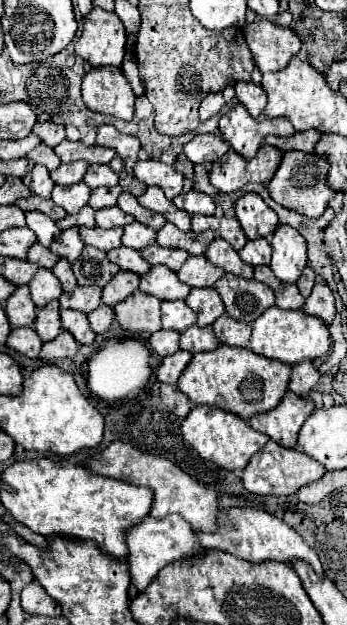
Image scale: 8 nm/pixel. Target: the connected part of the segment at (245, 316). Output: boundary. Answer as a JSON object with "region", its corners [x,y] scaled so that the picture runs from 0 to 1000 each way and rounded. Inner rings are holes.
{"region":[[[648,438],[625,448],[620,464],[631,467],[654,502],[689,515],[735,515],[769,493],[793,486],[793,474],[758,451],[700,448],[671,438]]]}

